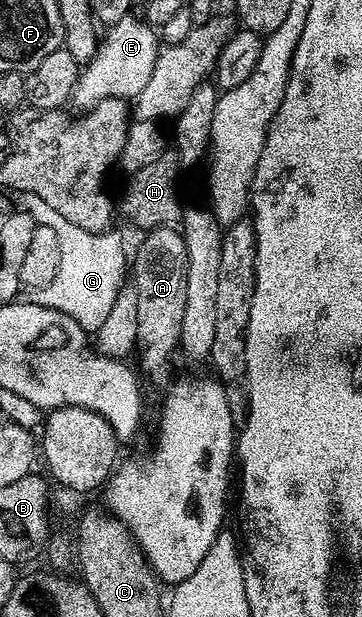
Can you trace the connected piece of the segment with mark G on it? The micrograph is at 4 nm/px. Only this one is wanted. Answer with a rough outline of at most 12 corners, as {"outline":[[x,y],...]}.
{"outline":[[21,193],[19,208],[58,231],[62,263],[31,304],[100,329],[126,281],[123,239],[91,233]]}

